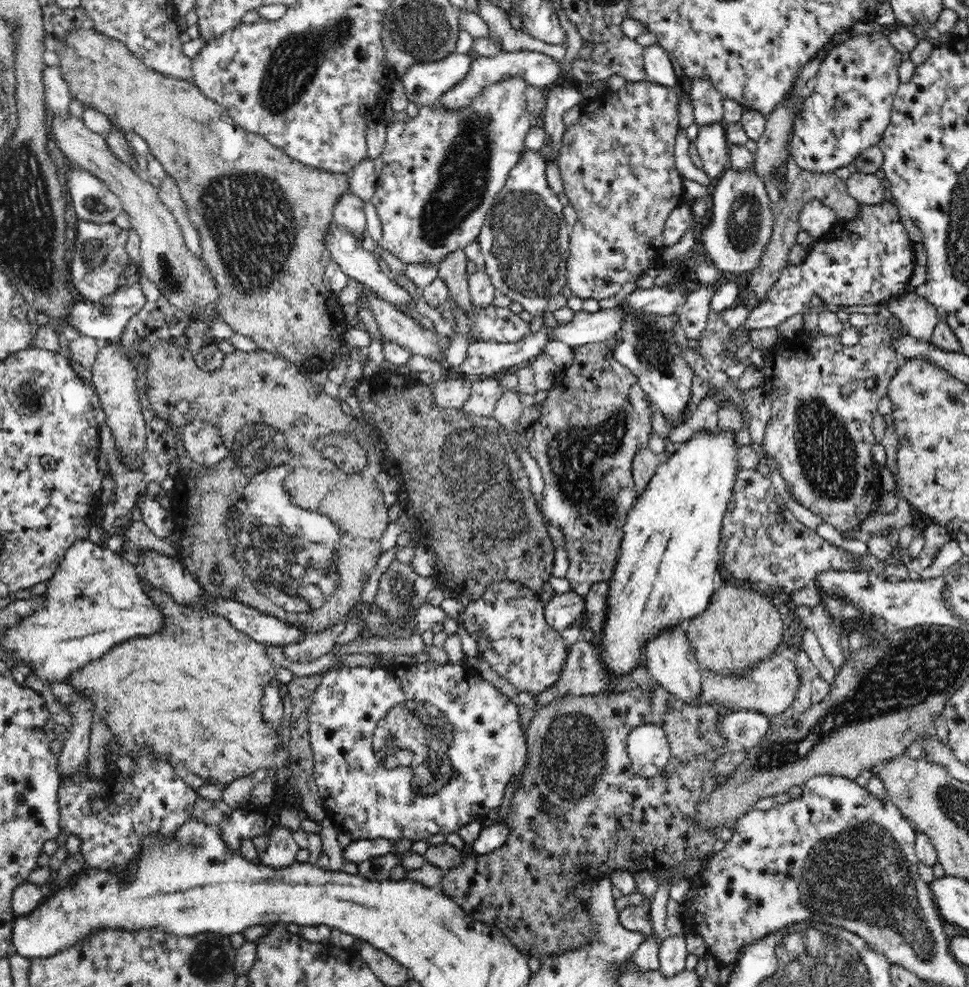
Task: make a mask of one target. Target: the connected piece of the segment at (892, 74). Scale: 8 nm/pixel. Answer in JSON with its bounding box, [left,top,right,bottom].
[789,30,902,172]

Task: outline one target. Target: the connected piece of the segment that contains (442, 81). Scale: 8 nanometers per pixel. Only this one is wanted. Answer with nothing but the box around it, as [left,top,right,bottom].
[398,53,473,108]

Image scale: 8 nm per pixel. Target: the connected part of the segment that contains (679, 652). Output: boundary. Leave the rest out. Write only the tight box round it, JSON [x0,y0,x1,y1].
[644,624,703,707]

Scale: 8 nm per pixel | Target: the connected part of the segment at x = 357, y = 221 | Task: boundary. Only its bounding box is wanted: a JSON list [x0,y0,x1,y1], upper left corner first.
[333,192,366,239]

